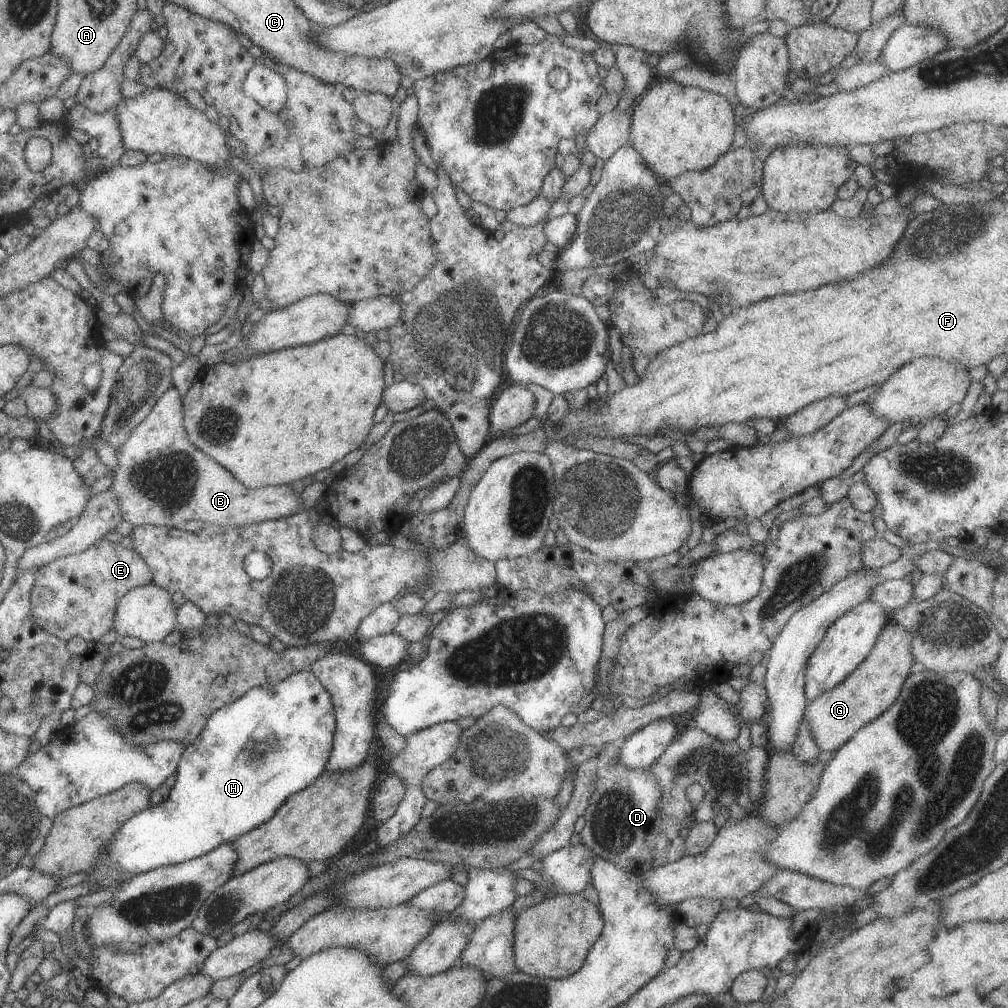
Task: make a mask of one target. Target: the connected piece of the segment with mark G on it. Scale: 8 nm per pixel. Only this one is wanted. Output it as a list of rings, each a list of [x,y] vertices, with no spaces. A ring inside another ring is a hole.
[[[896,622],[884,625],[869,655],[840,684],[809,702],[804,721],[809,722],[816,744],[833,753],[846,744],[865,724],[884,714],[900,696],[906,677],[916,669],[911,651],[913,636]]]

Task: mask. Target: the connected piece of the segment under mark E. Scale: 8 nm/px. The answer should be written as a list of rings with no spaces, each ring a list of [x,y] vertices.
[[[98,540],[81,553],[57,558],[37,570],[31,592],[32,616],[40,627],[59,639],[68,642],[72,637],[80,637],[88,644],[95,643],[114,630],[114,617],[120,598],[133,588],[152,583],[152,577],[148,563],[135,550],[129,550],[121,543]]]

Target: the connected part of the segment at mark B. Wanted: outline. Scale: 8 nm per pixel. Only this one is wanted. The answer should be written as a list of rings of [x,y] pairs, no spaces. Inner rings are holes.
[[[172,386],[156,401],[150,414],[132,429],[128,440],[117,450],[118,462],[111,468],[114,480],[110,490],[119,500],[123,520],[134,526],[154,525],[166,528],[178,528],[190,520],[202,520],[206,525],[243,527],[286,518],[303,510],[300,494],[291,485],[270,485],[259,489],[244,486],[221,464],[216,464],[210,456],[206,456],[188,440],[183,420],[180,392]]]

